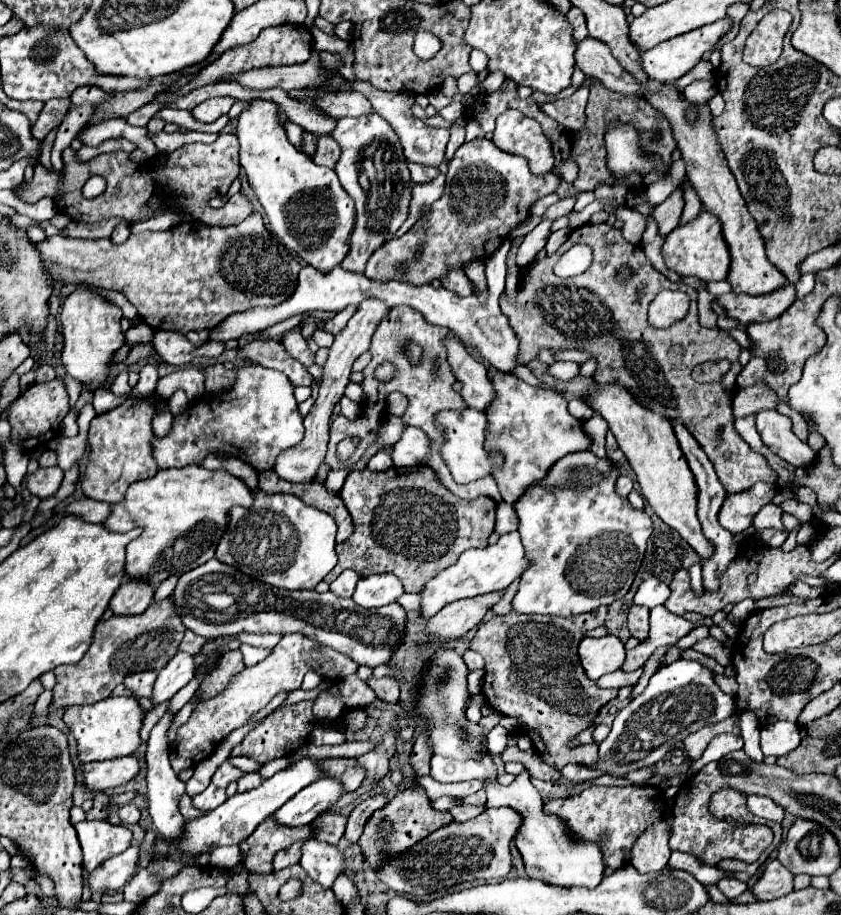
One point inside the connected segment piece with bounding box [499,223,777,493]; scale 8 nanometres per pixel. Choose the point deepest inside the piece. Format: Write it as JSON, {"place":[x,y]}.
{"place":[593,311]}

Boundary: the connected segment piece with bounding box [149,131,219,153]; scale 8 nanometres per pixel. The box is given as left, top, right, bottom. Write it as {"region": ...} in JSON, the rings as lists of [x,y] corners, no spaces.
{"region":[[[175,131],[175,133],[149,133],[149,137],[153,139],[153,143],[157,143],[159,147],[159,153],[171,153],[179,147],[183,147],[185,143],[213,143],[217,139],[219,133],[197,133],[197,131],[187,131],[187,133],[181,133],[181,131]]]}

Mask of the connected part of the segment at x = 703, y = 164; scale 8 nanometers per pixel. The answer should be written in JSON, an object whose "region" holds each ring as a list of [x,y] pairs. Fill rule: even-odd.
{"region":[[[665,85],[657,95],[647,97],[649,103],[659,109],[673,125],[673,135],[677,139],[677,147],[681,151],[681,157],[685,159],[687,165],[687,181],[693,185],[693,189],[699,193],[703,205],[707,211],[715,213],[721,219],[723,225],[723,237],[729,245],[731,251],[731,269],[729,269],[729,283],[733,287],[733,293],[741,295],[767,295],[777,289],[781,289],[787,279],[785,275],[769,263],[765,257],[765,243],[757,231],[755,219],[749,215],[745,207],[745,199],[739,193],[737,181],[733,179],[733,173],[729,171],[725,163],[725,155],[717,143],[715,131],[711,127],[711,111],[707,105],[697,105],[699,109],[699,119],[697,123],[687,123],[685,121],[685,109],[691,105],[673,85]]]}

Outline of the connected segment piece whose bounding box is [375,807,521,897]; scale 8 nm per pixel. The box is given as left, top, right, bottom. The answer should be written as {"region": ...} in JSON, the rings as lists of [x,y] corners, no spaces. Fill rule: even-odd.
{"region":[[[509,807],[487,809],[475,819],[465,823],[451,821],[449,825],[433,831],[433,835],[427,835],[421,843],[415,843],[411,851],[403,851],[391,861],[381,863],[375,873],[389,889],[411,897],[427,897],[463,881],[503,879],[511,869],[509,843],[515,837],[519,825],[521,815]]]}

